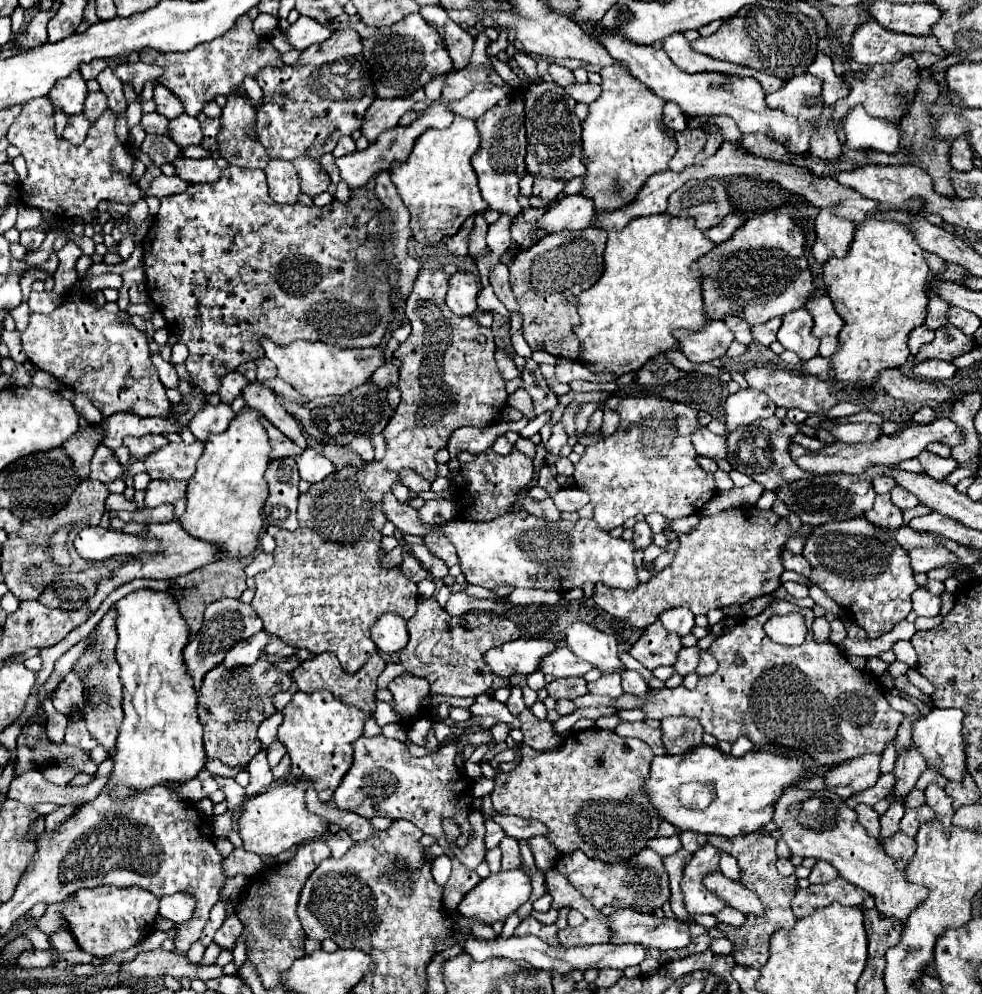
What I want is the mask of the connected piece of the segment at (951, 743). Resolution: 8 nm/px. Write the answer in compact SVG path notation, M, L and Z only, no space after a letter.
M932 709L926 717L912 723L912 743L916 743L916 751L924 755L930 769L936 769L948 781L960 781L966 773L962 719L964 713L960 709Z

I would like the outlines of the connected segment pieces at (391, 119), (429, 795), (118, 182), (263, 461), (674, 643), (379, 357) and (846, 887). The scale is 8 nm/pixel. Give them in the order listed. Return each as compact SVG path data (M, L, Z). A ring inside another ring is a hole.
M374 99L374 103L368 107L362 123L362 135L374 143L376 137L398 125L398 119L410 111L414 105L412 99Z
M470 731L462 733L456 745L442 747L440 751L424 757L414 757L410 755L408 747L400 741L388 739L384 735L378 737L360 737L354 743L354 763L348 769L348 775L340 781L340 787L334 791L334 803L342 811L352 811L356 815L364 815L366 819L372 817L386 817L386 819L406 819L412 821L418 829L424 833L432 835L438 839L438 843L444 845L444 851L450 855L454 863L454 873L450 875L446 887L444 887L444 903L446 907L456 913L456 907L460 899L474 889L480 883L480 877L476 871L466 869L452 853L450 847L444 841L444 831L442 831L442 821L452 817L460 829L460 847L466 847L472 837L472 827L468 823L468 811L472 807L472 781L456 767L454 757L458 751L464 751L464 747L480 747L482 743L490 743L492 733L490 731ZM388 787L394 787L392 793L388 793Z
M48 97L32 99L24 103L22 113L16 117L8 131L8 141L22 151L28 163L28 179L20 187L22 203L36 207L40 211L50 211L56 217L82 217L84 223L92 223L90 213L102 199L118 203L136 203L140 199L140 189L128 179L132 171L134 157L130 149L118 143L114 133L112 111L102 113L102 117L90 127L90 135L84 145L74 147L66 139L56 139L54 135L54 113ZM112 163L120 173L112 171Z
M244 407L244 409L232 419L230 427L228 427L224 433L220 433L220 435L210 435L210 437L206 439L206 447L204 447L204 451L202 451L198 463L196 463L196 473L194 473L192 479L188 481L188 489L186 489L186 511L184 511L184 515L178 519L178 523L184 527L184 531L190 531L192 537L202 539L202 541L206 541L206 543L212 543L212 545L220 547L222 559L246 559L246 557L250 557L250 555L256 551L256 547L258 547L258 537L260 537L260 529L262 529L262 507L264 507L266 497L268 497L268 483L264 481L264 471L268 469L268 463L270 463L270 441L268 441L268 433L264 431L262 423L258 421L258 411L256 411L256 409L250 409L250 407Z
M656 621L644 629L640 639L630 647L628 653L646 669L656 669L658 665L674 665L680 649L680 637L666 631L664 625Z
M262 339L262 349L266 357L276 363L278 377L290 383L298 393L308 399L326 397L326 395L344 395L358 385L370 381L372 373L386 363L384 351L380 347L366 347L366 349L338 349L328 343L306 343L294 341L288 347L280 347L270 339Z
M836 877L834 881L820 883L820 885L808 885L806 889L800 889L792 901L792 911L800 919L800 917L812 915L812 911L826 907L830 903L842 903L848 907L856 907L856 905L862 905L866 897L868 895L860 887L854 887L846 879Z

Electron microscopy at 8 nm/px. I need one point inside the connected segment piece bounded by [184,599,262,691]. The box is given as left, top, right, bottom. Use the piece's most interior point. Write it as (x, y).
(228, 621)

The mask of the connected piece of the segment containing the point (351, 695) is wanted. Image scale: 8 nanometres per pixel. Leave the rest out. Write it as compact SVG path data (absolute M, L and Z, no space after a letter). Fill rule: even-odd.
M320 653L320 655L314 655L308 661L302 661L294 669L292 679L294 679L294 683L300 691L312 693L312 691L318 691L318 689L326 689L336 699L340 699L342 703L348 703L350 707L356 707L356 709L364 711L366 715L370 715L376 709L376 679L384 671L384 667L386 667L386 661L380 657L380 653L376 653L368 659L368 663L364 663L364 667L360 671L356 671L354 675L348 675L346 671L342 671L338 659L332 653Z

